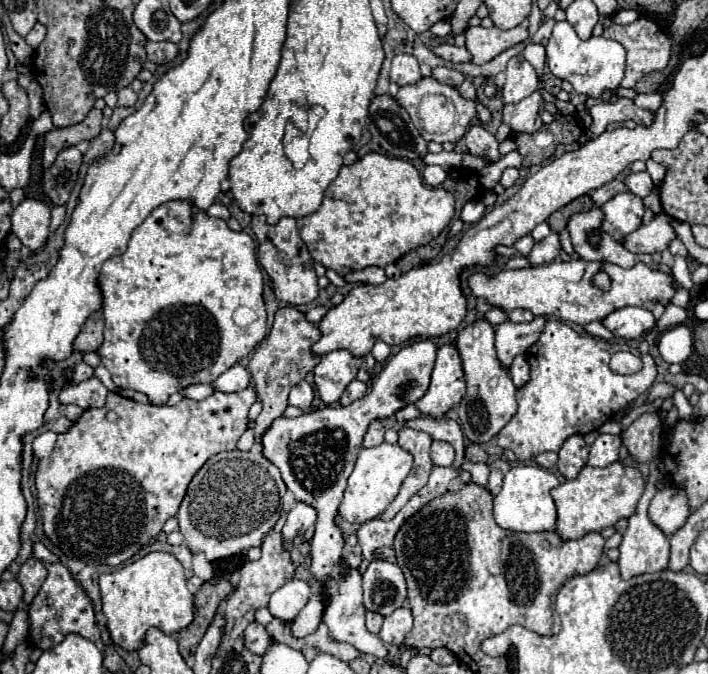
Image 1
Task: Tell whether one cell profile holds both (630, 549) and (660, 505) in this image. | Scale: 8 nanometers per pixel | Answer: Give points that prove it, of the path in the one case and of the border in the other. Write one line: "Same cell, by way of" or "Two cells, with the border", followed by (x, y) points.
Two cells, with the border (658, 491), (649, 504), (648, 515), (651, 522), (665, 536), (670, 537)

